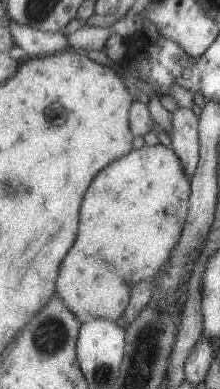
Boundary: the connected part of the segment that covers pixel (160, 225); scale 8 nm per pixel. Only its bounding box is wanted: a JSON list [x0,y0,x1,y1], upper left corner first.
[56,143,190,322]

